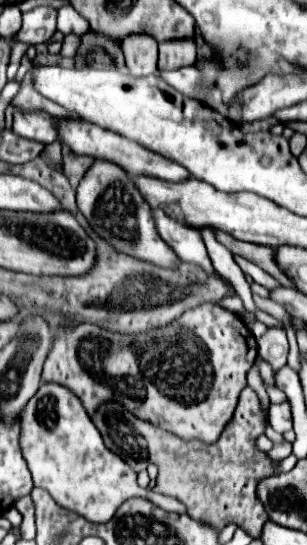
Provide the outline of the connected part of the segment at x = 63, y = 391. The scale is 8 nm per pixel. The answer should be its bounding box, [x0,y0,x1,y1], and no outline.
[20,384,187,522]

